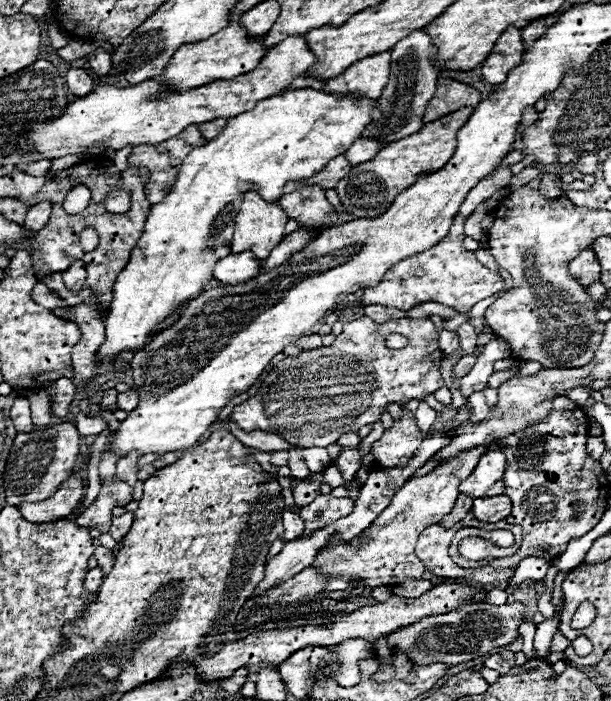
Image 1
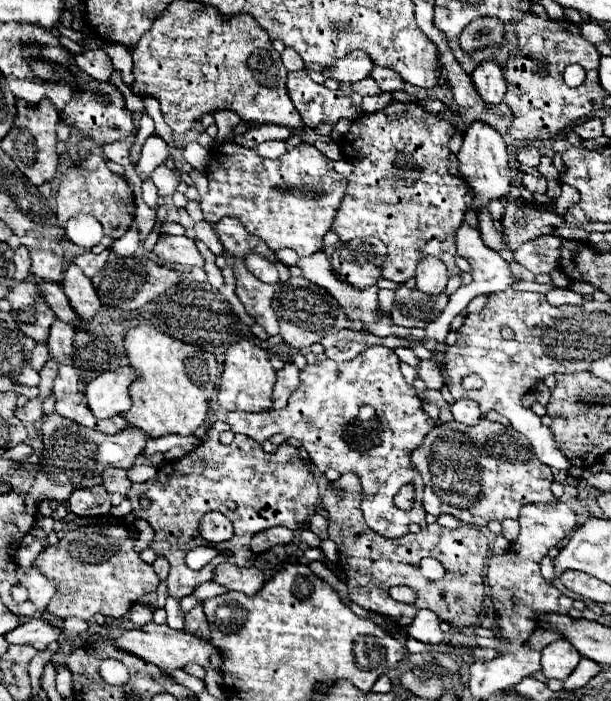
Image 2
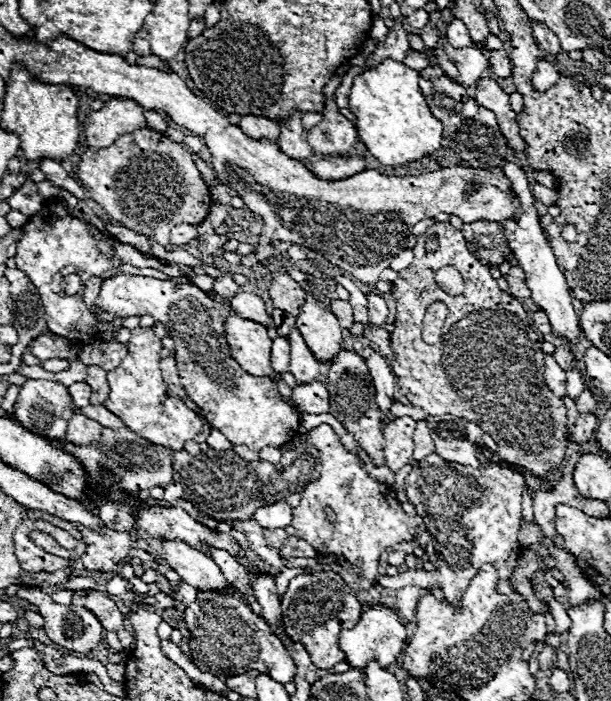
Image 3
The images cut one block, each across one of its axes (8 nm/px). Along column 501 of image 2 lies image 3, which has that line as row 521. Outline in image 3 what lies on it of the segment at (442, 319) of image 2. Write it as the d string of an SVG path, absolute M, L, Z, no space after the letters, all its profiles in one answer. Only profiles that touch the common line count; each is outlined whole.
M276 502L264 508L258 508L252 518L266 530L272 528L286 528L292 522L292 508L286 502Z

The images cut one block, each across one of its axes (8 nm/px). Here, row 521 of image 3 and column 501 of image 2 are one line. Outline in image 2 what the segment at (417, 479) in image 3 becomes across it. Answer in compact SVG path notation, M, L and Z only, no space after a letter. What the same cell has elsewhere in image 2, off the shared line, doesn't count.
M480 418L476 426L462 426L454 420L434 426L424 442L412 452L412 462L424 480L424 510L434 516L450 514L462 524L474 528L482 528L492 520L502 522L506 518L518 518L518 510L524 504L558 502L558 498L550 490L550 484L554 480L552 470L548 470L548 466L544 466L536 458L536 454L532 454L532 444L512 426L490 422L488 418Z

